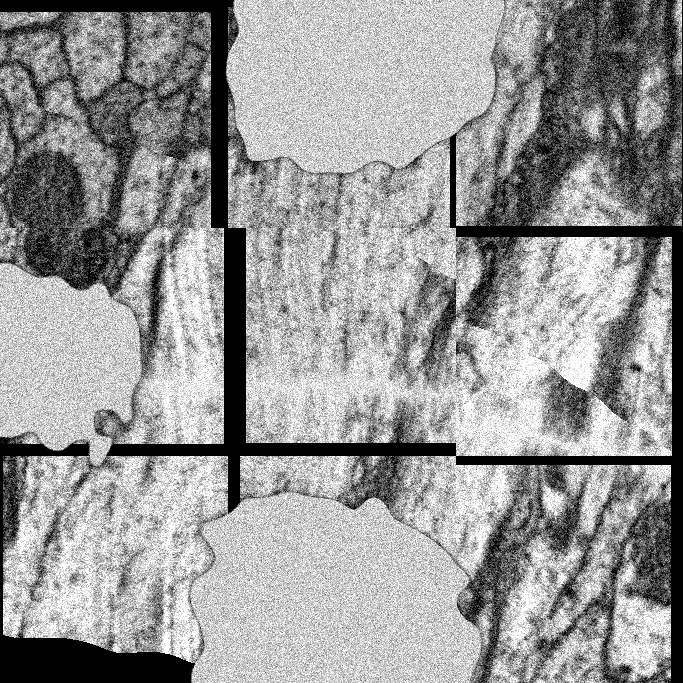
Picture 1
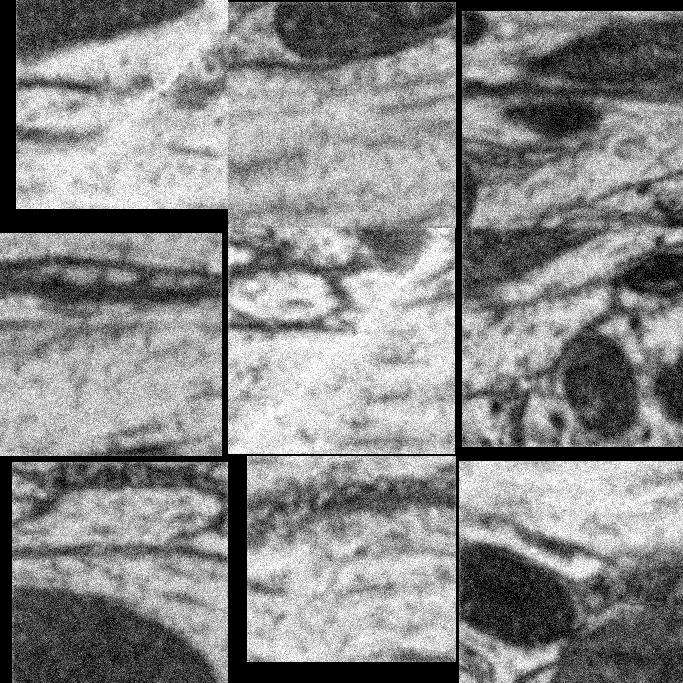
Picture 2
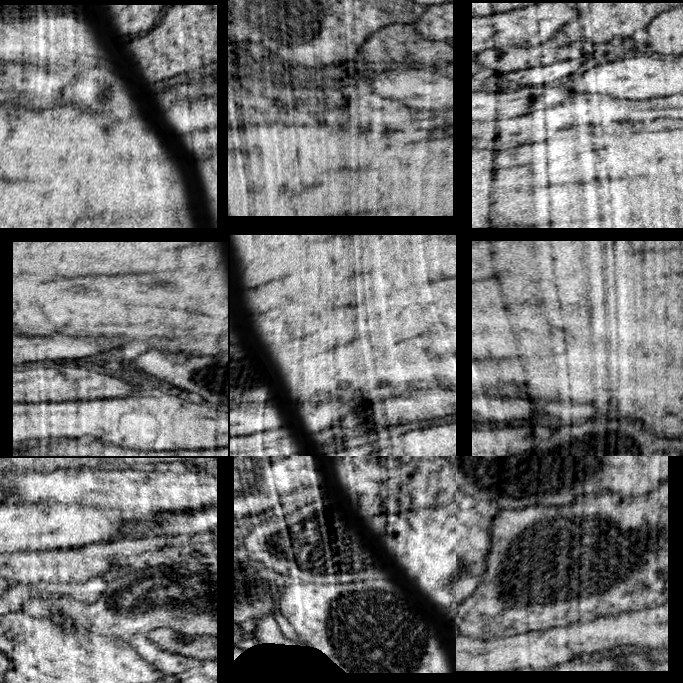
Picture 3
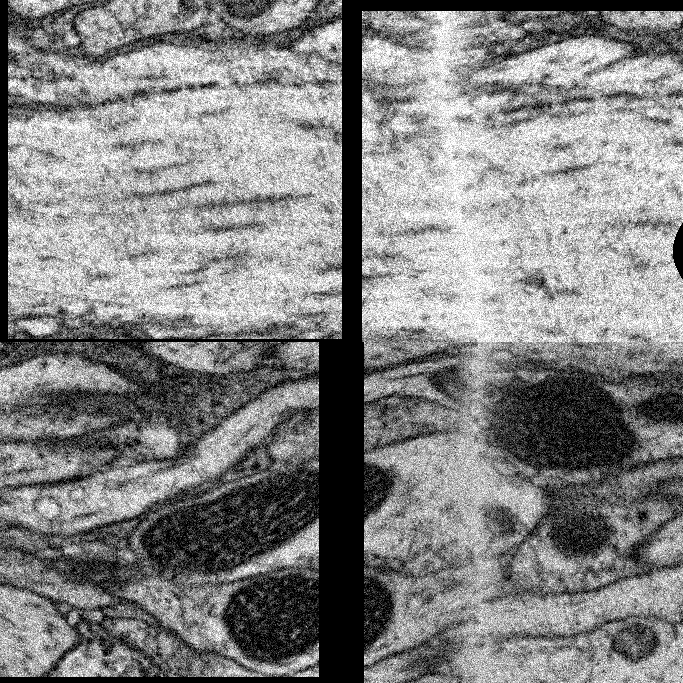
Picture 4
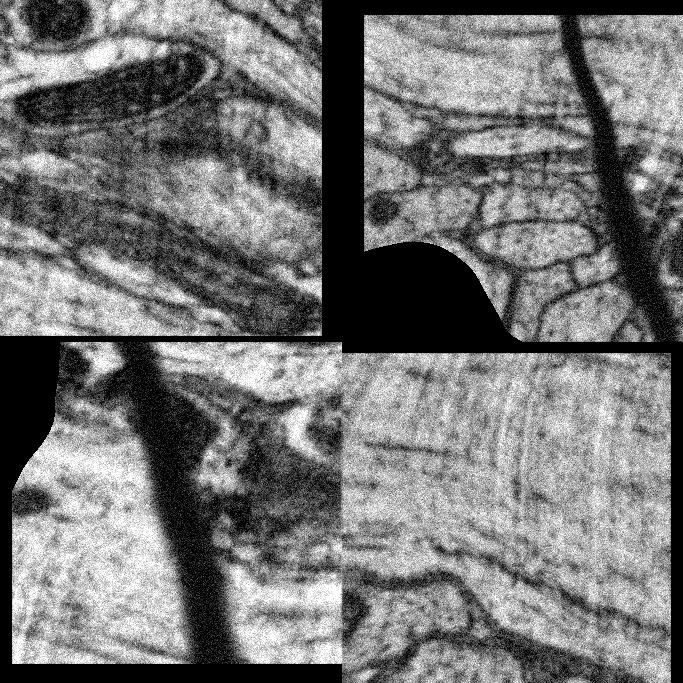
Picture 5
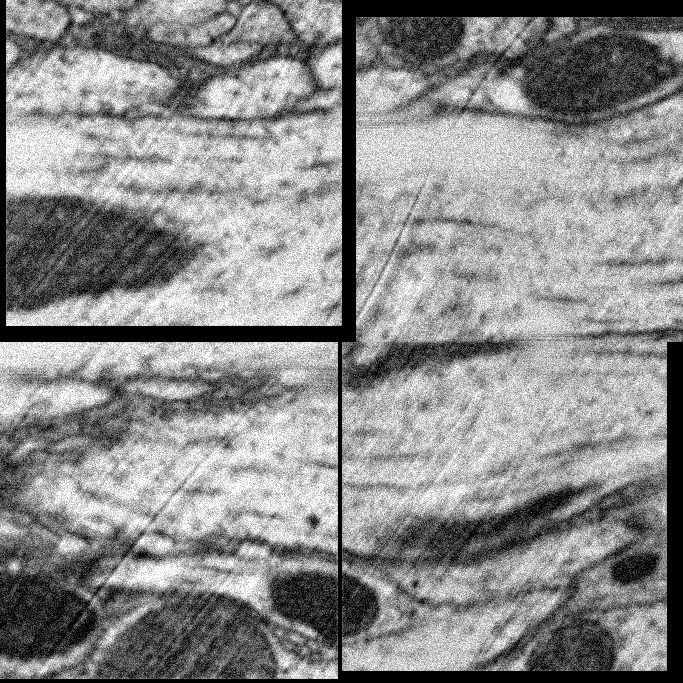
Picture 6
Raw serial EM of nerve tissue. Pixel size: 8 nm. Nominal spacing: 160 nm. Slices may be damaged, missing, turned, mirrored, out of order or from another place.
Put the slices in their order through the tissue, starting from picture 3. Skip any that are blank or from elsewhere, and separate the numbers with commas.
3, 4, 5, 1, 6, 2

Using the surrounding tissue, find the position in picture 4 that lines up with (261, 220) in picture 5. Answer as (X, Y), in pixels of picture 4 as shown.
(57, 436)

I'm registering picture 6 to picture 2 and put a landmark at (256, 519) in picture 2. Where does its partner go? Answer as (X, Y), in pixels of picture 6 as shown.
(256, 376)

